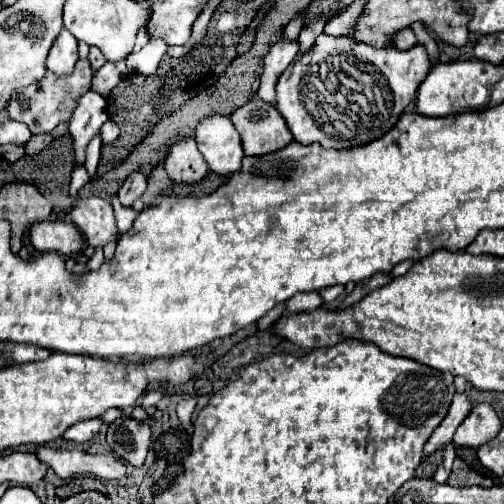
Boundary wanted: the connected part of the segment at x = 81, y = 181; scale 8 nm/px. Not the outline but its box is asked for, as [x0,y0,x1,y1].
[71,164,89,200]

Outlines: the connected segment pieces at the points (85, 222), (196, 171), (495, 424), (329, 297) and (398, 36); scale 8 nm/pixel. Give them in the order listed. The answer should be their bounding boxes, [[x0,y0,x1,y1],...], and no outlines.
[[71,196,119,246],[165,138,209,182],[453,404,501,448],[321,286,345,302],[389,28,417,50]]

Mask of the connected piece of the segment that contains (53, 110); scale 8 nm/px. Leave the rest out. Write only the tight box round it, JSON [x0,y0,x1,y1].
[9,60,93,134]

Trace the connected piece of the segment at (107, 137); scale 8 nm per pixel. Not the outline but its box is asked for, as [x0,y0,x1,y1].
[101,120,119,144]

